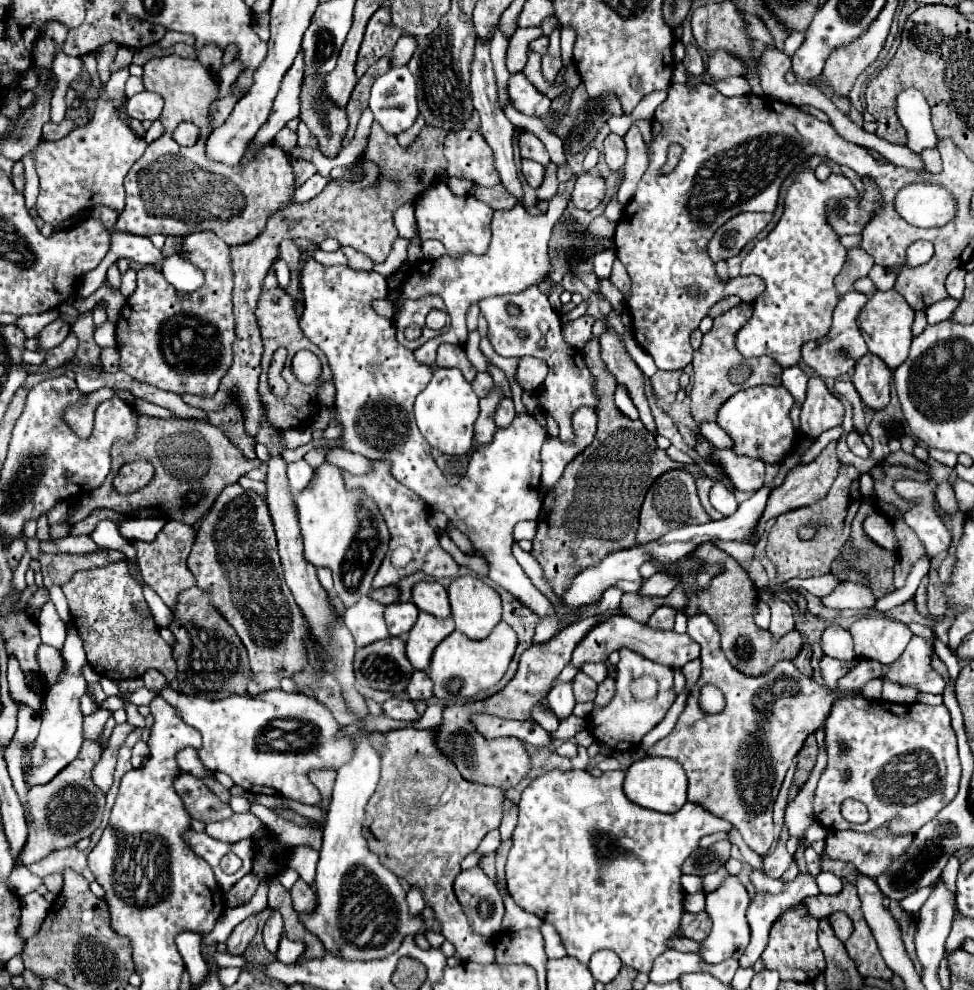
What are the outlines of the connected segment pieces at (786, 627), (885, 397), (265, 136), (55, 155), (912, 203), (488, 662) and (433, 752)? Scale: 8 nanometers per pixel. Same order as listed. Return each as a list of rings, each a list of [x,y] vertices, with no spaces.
[[[769,588],[763,590],[761,600],[765,600],[771,606],[771,626],[769,626],[769,632],[771,632],[773,640],[777,642],[787,632],[791,632],[795,628],[795,622],[793,622],[793,616],[791,616],[791,606],[787,602],[775,602],[775,600],[771,600]]]
[[[865,354],[863,358],[859,358],[851,380],[865,406],[881,410],[889,404],[891,370],[885,366],[881,358],[873,354]]]
[[[299,52],[293,66],[287,70],[281,82],[281,90],[273,102],[273,110],[269,114],[269,120],[259,128],[255,134],[249,150],[261,150],[263,146],[269,146],[275,138],[275,134],[293,118],[299,116],[299,94],[301,94],[301,80],[303,80],[303,54]]]
[[[129,68],[111,74],[109,82],[99,90],[99,96],[95,100],[95,112],[87,126],[71,130],[65,138],[57,142],[43,142],[37,146],[35,170],[39,176],[39,196],[35,210],[43,222],[57,226],[63,220],[79,214],[81,210],[91,210],[99,204],[109,206],[117,212],[123,210],[125,174],[147,148],[147,142],[139,138],[119,116],[119,110],[127,100],[127,78]]]
[[[913,182],[897,192],[895,210],[917,228],[937,228],[957,216],[957,200],[941,184]]]
[[[499,622],[493,632],[483,640],[469,640],[461,632],[449,634],[433,652],[431,664],[429,664],[429,678],[433,680],[433,694],[439,700],[445,700],[449,704],[463,702],[463,698],[471,700],[479,690],[493,686],[499,682],[511,662],[511,656],[517,648],[517,634],[507,622]]]
[[[401,728],[385,734],[387,744],[385,754],[381,756],[381,780],[365,808],[363,836],[371,840],[367,842],[369,850],[379,856],[379,862],[387,870],[391,870],[399,878],[405,878],[409,886],[419,886],[425,906],[435,912],[435,920],[441,924],[443,936],[455,944],[457,954],[461,954],[461,958],[469,962],[491,964],[495,960],[493,942],[481,938],[471,930],[467,916],[453,894],[453,878],[461,872],[461,860],[477,850],[487,832],[499,828],[505,792],[495,786],[481,786],[461,778],[461,774],[457,774],[457,766],[453,766],[453,762],[449,762],[449,758],[445,758],[445,754],[437,750],[437,746],[433,746],[433,734],[437,732],[419,728]]]

